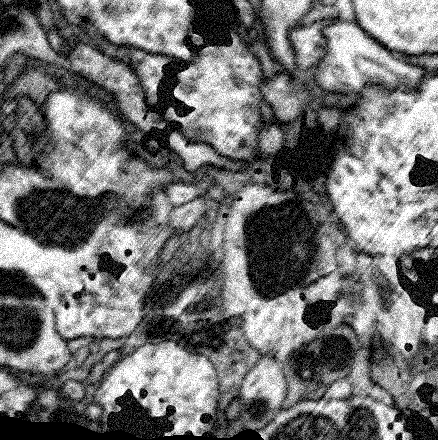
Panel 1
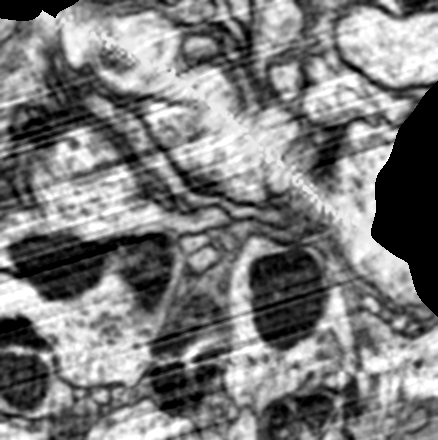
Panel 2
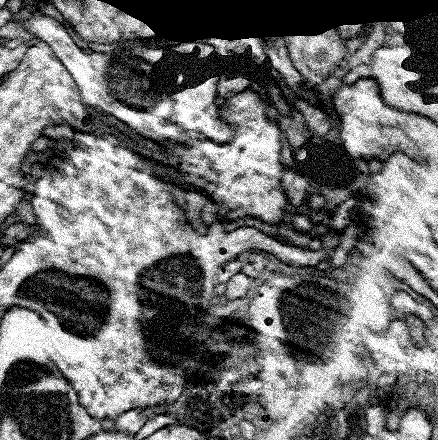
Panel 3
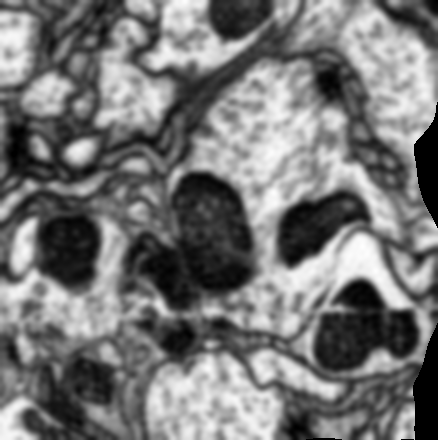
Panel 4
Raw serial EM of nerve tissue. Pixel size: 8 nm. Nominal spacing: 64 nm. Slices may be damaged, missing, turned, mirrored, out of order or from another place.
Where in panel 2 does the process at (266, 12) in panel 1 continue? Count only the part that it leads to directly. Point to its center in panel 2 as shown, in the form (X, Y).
(279, 21)

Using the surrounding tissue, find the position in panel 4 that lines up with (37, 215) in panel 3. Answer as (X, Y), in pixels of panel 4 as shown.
(343, 137)

